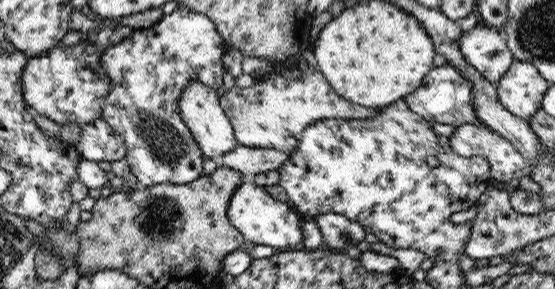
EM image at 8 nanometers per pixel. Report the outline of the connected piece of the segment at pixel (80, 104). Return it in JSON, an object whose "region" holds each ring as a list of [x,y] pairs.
{"region":[[[93,43],[70,46],[55,46],[39,57],[27,58],[21,70],[21,93],[28,112],[44,115],[59,127],[73,123],[83,127],[100,117],[110,79],[99,65],[100,53],[95,51]]]}

